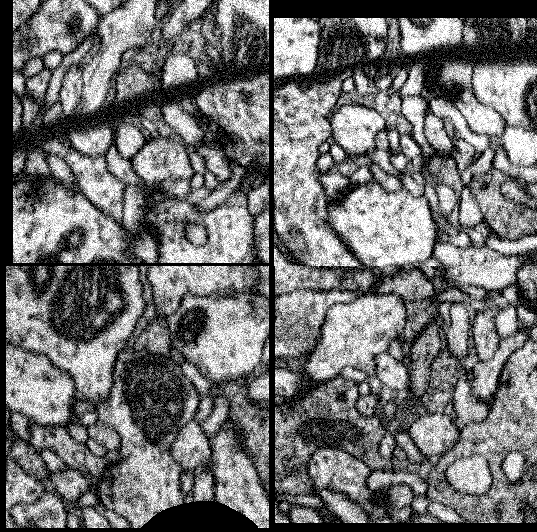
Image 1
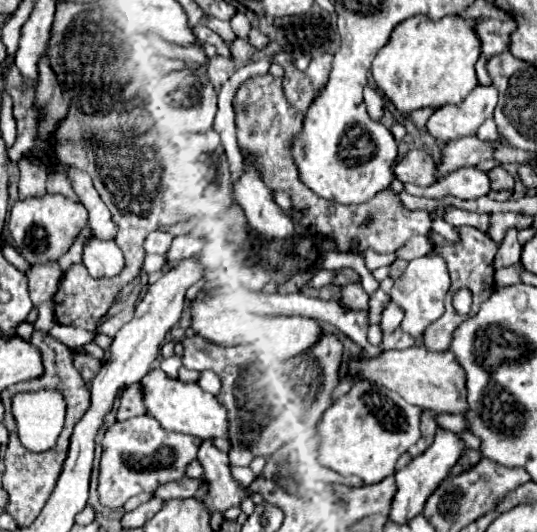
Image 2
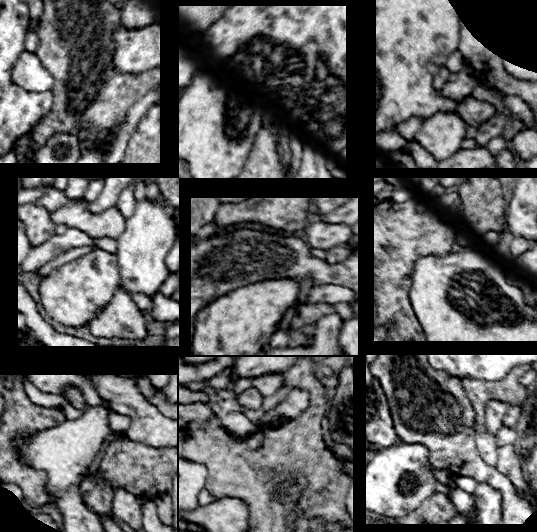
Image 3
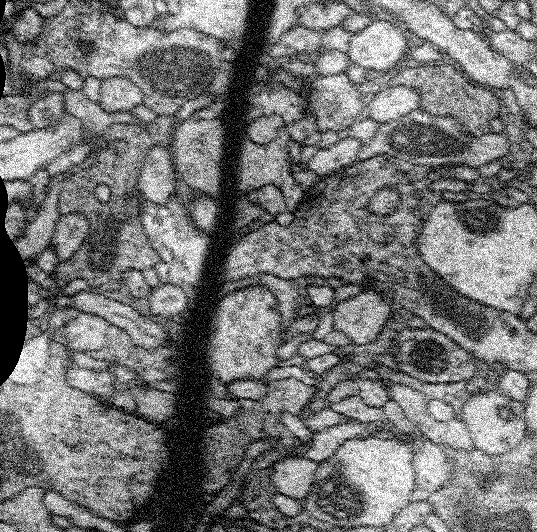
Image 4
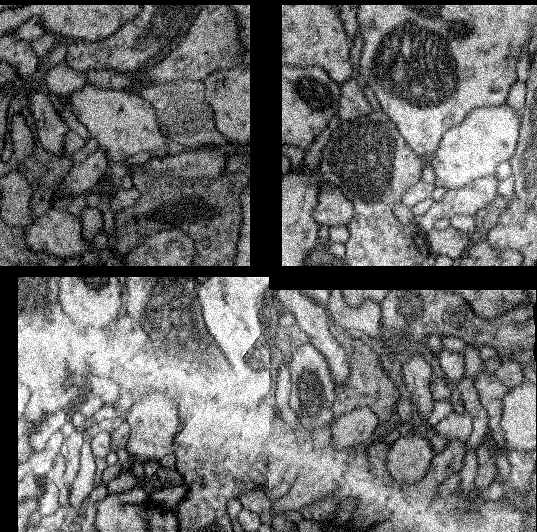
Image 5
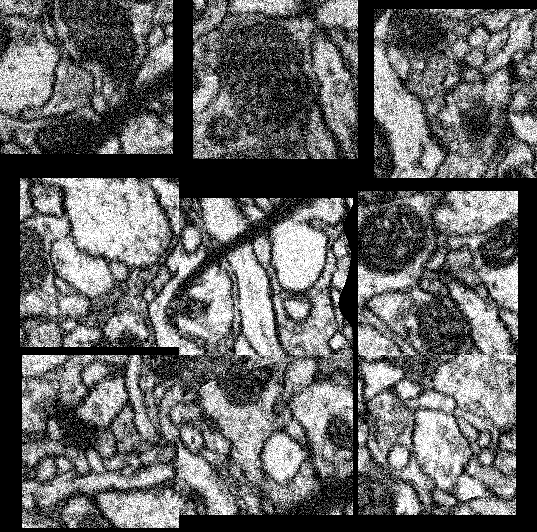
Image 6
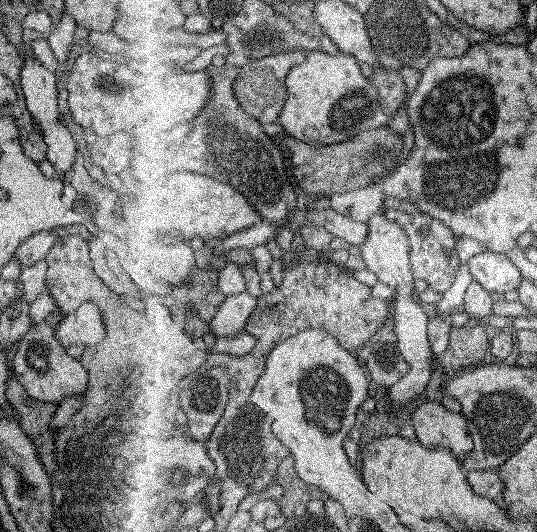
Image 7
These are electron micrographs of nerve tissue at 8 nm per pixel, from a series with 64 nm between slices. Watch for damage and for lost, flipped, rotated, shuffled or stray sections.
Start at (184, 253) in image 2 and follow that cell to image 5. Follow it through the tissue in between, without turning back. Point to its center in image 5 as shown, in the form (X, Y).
(118, 439)

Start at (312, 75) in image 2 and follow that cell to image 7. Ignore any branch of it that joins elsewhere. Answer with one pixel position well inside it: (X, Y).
(334, 511)

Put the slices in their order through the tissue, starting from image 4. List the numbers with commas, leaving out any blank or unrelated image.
4, 1, 5, 3, 7, 6, 2

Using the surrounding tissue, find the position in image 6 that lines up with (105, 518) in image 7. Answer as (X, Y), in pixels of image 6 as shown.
(267, 74)

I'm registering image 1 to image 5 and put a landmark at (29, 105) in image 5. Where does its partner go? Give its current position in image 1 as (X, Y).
(448, 305)

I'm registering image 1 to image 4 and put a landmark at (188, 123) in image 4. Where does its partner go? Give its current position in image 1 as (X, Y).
(202, 373)

